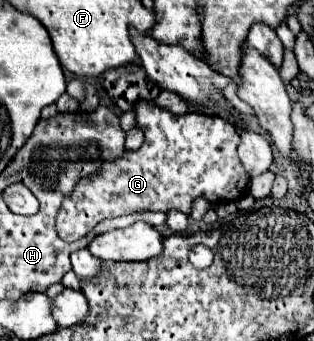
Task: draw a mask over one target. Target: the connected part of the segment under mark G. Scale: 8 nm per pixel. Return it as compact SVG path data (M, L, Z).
M137 101L133 109L137 113L137 127L145 133L145 143L137 151L127 151L97 175L79 181L79 187L63 201L57 217L61 239L77 241L107 217L171 209L189 215L195 197L225 203L247 193L249 177L237 159L239 131L235 125L203 113L173 115L151 101Z

